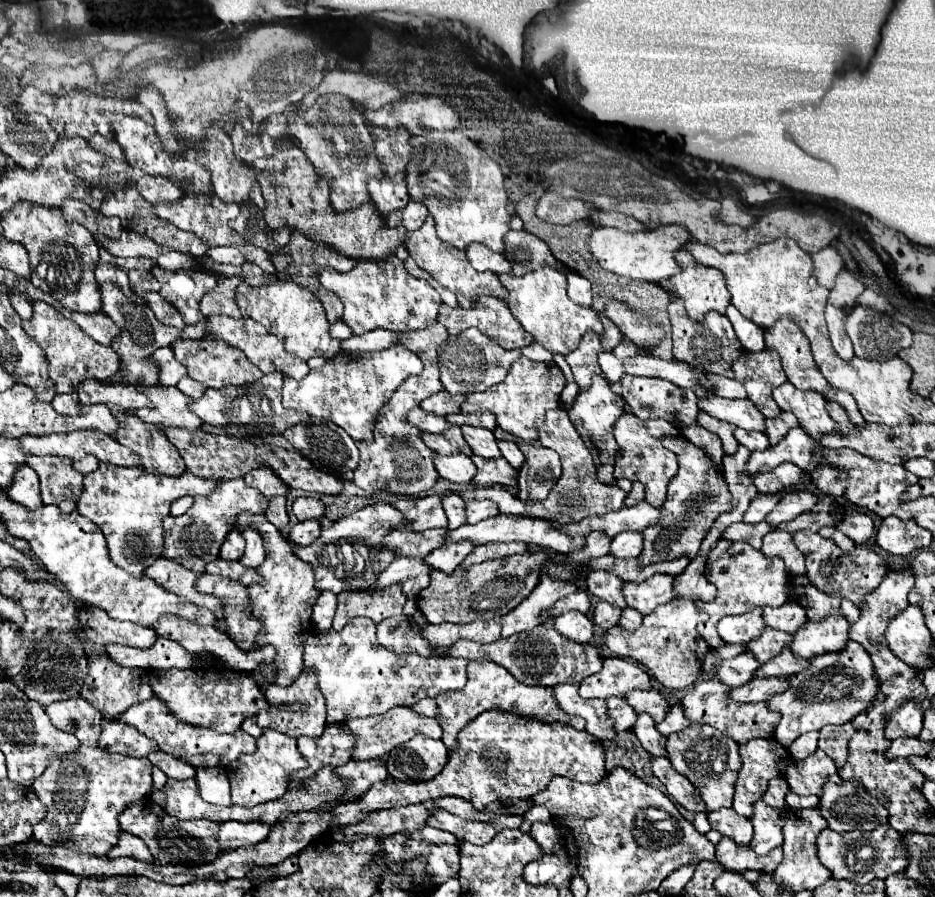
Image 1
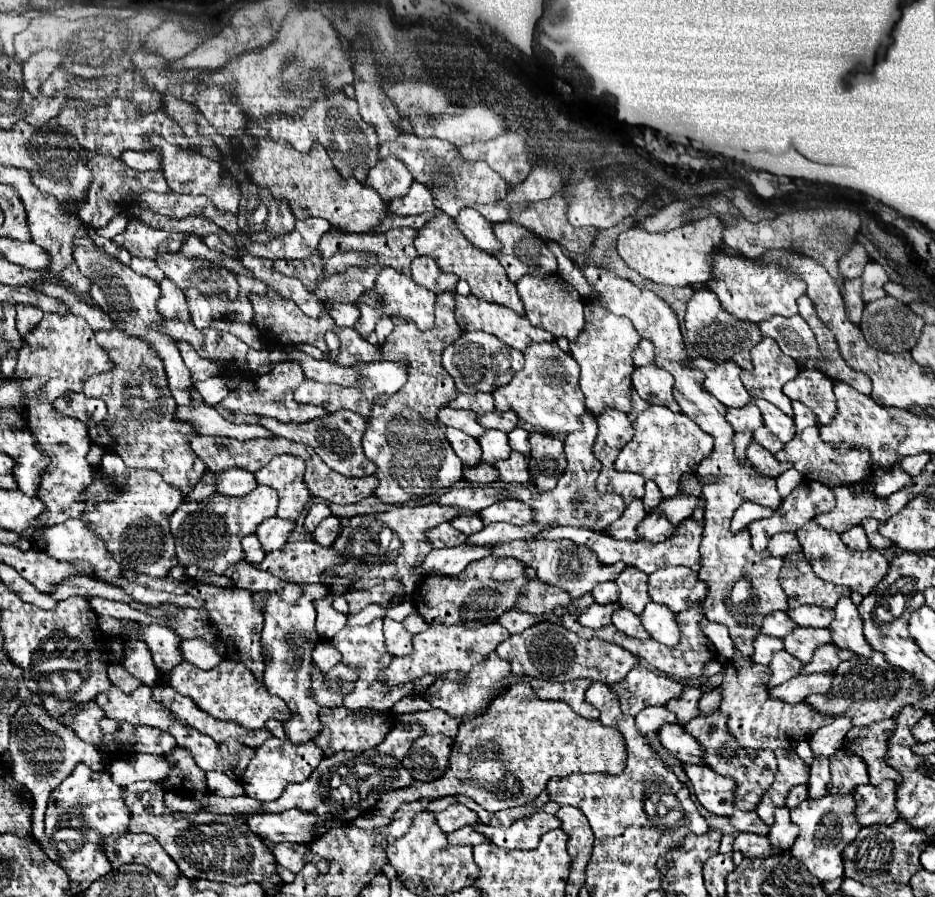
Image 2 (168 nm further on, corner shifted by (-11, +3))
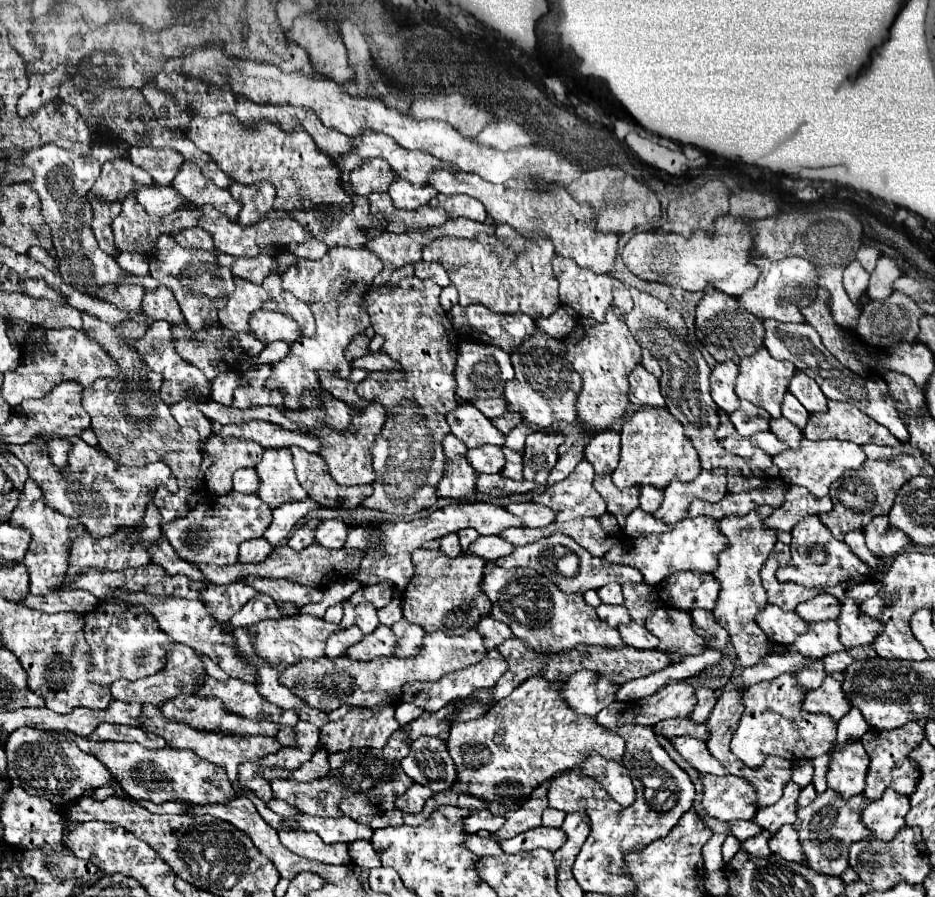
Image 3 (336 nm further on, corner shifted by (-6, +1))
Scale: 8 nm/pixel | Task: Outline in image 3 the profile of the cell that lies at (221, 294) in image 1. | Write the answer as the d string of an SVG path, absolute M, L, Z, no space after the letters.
M235 279L235 291L231 293L227 305L219 309L219 323L237 333L251 333L249 319L269 295L261 285L255 285L245 279Z

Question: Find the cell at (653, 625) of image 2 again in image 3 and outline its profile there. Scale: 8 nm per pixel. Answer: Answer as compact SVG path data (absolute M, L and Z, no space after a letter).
M655 609L653 615L647 619L645 627L659 639L659 651L673 653L679 657L687 655L701 655L707 649L703 637L695 635L691 629L691 615L687 611L671 609Z

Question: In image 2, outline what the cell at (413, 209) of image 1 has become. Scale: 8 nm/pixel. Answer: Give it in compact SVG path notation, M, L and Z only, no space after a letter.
M414 181L406 197L394 199L390 203L390 211L394 211L394 215L422 215L426 211L434 211L432 193L428 191L428 187Z

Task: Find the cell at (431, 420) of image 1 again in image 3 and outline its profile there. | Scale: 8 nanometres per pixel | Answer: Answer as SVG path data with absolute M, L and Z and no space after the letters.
M461 403L455 411L447 413L447 423L451 433L467 449L475 449L479 445L505 445L505 435L499 433L499 429L471 403Z

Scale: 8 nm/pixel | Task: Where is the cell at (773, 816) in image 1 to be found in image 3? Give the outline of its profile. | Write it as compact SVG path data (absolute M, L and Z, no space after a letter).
M783 825L769 841L769 847L775 855L787 859L787 861L795 861L801 865L807 865L807 857L803 857L803 849L799 845L797 839L797 831L791 825Z

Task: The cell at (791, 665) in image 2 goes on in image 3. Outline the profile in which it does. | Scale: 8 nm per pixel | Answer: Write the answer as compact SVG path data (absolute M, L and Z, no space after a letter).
M819 659L819 661L809 661L805 665L805 669L801 669L801 671L795 673L795 677L797 677L797 683L801 687L805 687L807 691L811 691L811 689L817 689L823 683L823 677L827 677L827 673L825 673L823 661Z

